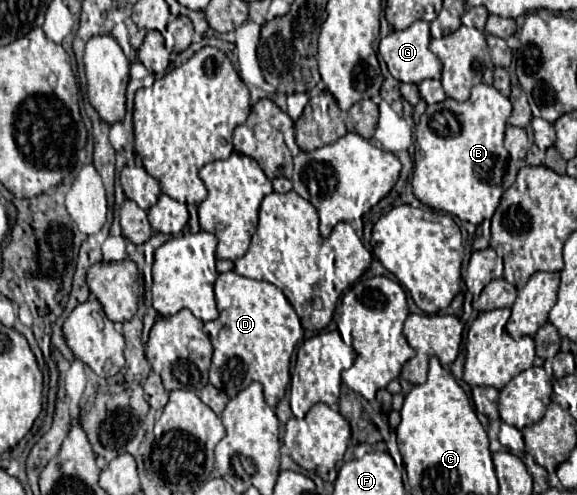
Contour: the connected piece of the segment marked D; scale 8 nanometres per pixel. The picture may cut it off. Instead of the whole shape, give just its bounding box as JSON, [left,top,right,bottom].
[203,272,304,406]

